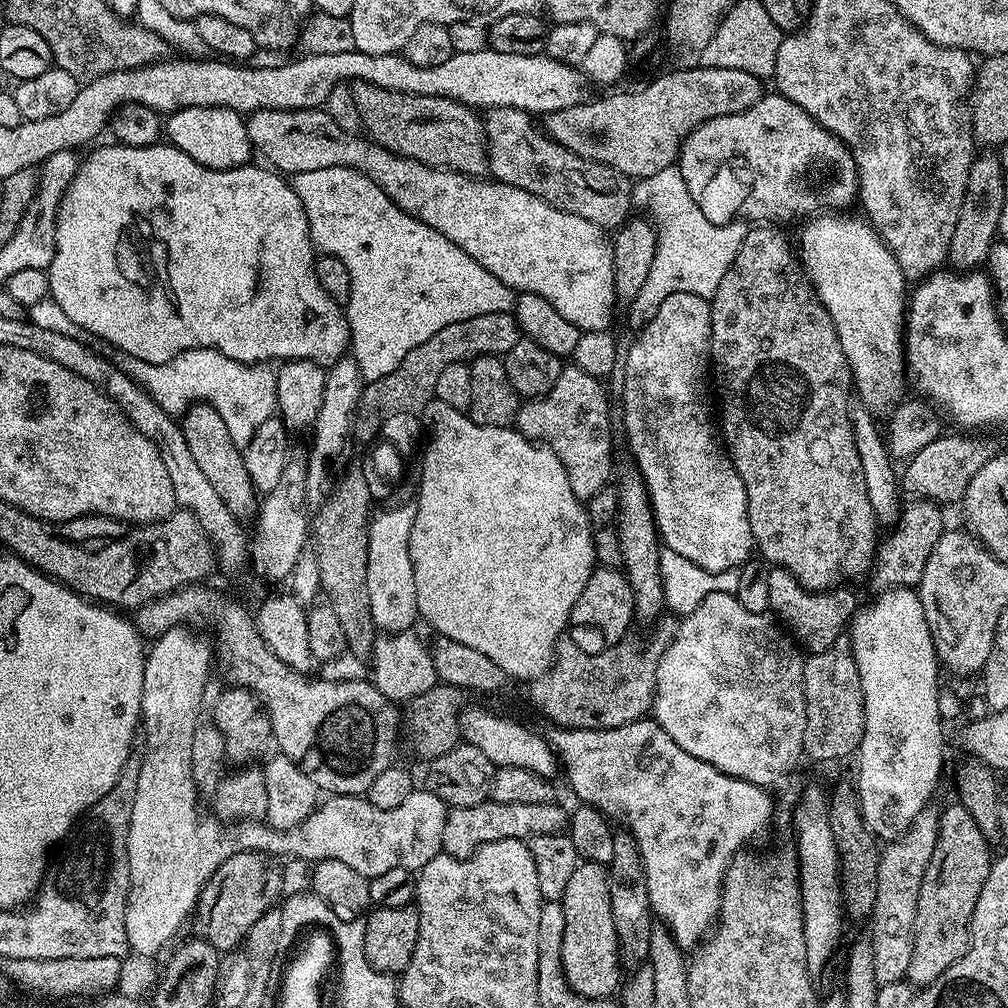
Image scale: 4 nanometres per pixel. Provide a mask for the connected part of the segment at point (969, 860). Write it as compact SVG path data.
M952 802L948 809L940 812L936 845L930 862L924 868L922 886L918 890L918 908L912 927L912 953L906 977L907 983L923 986L934 982L951 964L962 958L962 954L968 948L974 906L992 868L994 856L993 853L988 853L988 848L990 842L984 837L982 830L978 830L978 822L970 818L970 810L966 810L958 802Z

